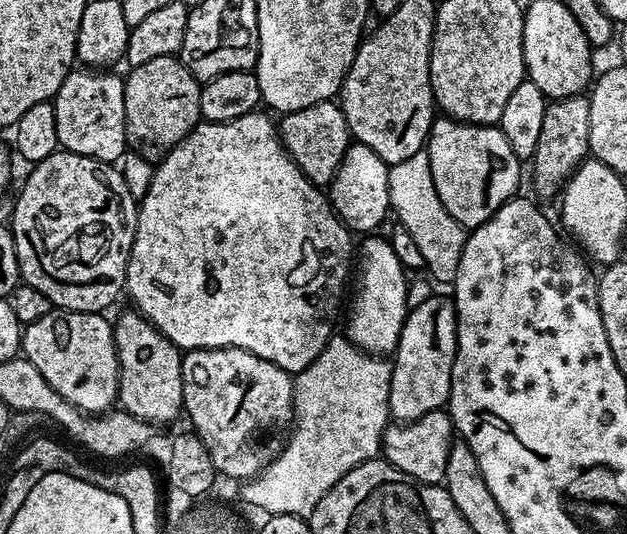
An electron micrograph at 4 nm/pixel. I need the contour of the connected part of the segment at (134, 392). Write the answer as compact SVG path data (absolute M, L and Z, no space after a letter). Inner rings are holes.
M128 309L119 320L116 318L113 326L119 358L118 406L152 425L173 422L183 411L183 355L179 348L134 309Z

